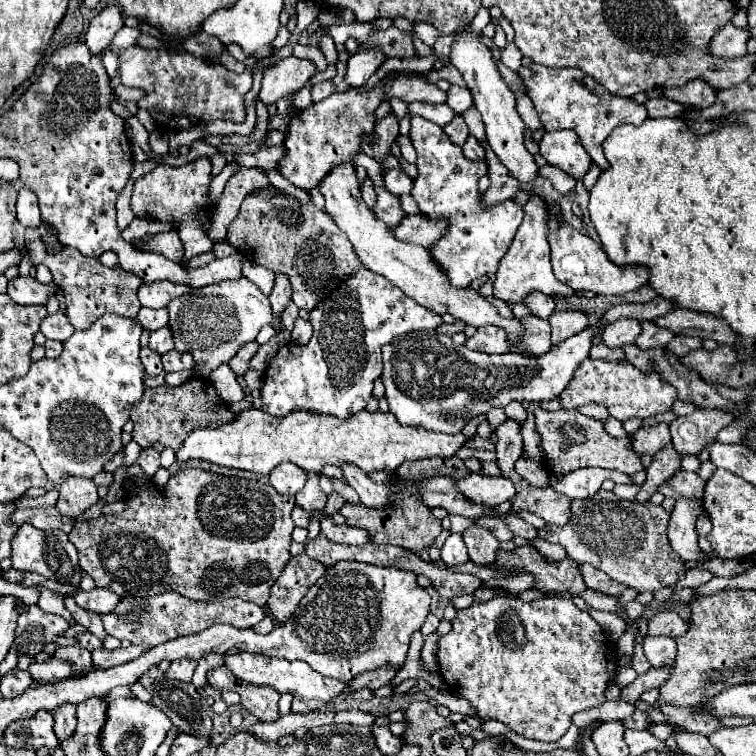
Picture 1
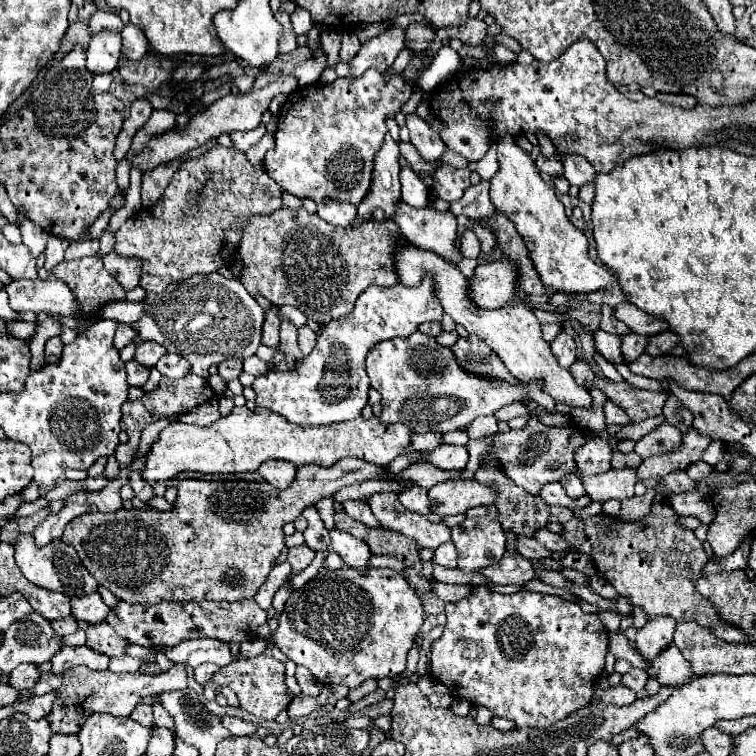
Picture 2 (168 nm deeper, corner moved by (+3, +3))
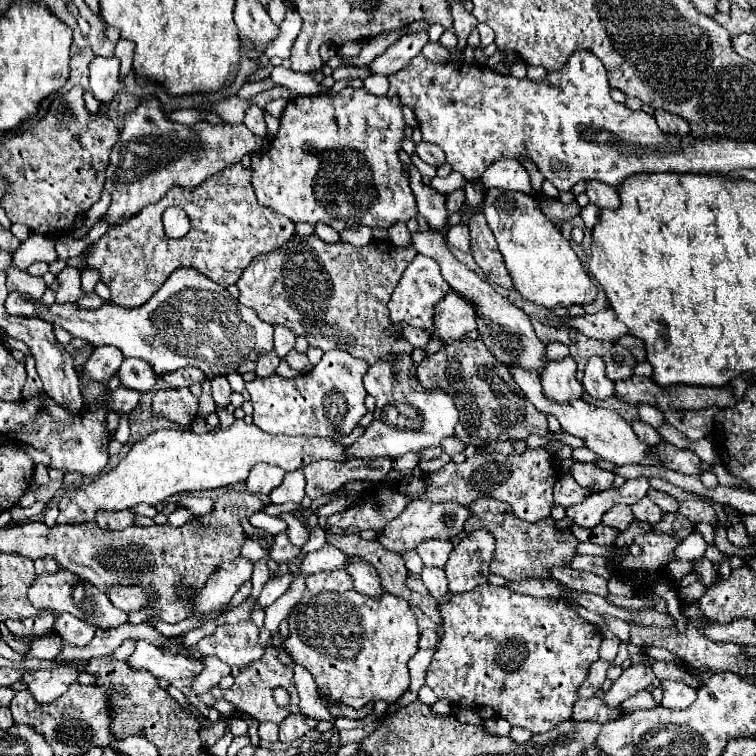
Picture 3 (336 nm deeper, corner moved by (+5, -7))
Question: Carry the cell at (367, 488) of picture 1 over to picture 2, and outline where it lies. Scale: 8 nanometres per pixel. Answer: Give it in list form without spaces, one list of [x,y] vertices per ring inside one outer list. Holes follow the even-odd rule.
[[[372,494],[368,498],[368,504],[384,528],[402,532],[404,536],[412,538],[418,548],[436,550],[440,544],[450,540],[450,528],[446,524],[434,524],[428,518],[406,510],[400,504],[398,494]]]

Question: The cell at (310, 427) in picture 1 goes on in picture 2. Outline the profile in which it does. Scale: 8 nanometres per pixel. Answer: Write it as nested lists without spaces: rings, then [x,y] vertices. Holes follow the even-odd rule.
[[[246,406],[234,408],[228,416],[216,420],[210,426],[194,426],[172,422],[166,426],[158,440],[152,444],[146,454],[146,468],[142,480],[154,486],[154,482],[166,482],[180,472],[204,472],[204,474],[234,474],[234,472],[256,472],[258,466],[266,460],[288,460],[294,466],[318,464],[332,466],[340,458],[354,456],[378,466],[392,462],[404,452],[412,436],[410,426],[406,424],[380,424],[374,416],[364,420],[362,416],[342,424],[328,426],[296,426],[284,420],[282,416],[256,408],[250,412]]]

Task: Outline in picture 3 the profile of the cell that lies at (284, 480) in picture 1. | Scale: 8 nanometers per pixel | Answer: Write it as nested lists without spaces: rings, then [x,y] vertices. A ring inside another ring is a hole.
[[[256,464],[256,468],[252,468],[246,486],[250,492],[254,494],[270,494],[274,488],[278,488],[284,480],[284,470],[276,468],[276,466],[268,466],[268,464]]]

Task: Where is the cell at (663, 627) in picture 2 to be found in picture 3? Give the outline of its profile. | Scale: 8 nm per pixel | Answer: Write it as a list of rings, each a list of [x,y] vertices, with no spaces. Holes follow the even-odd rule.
[[[640,662],[636,666],[630,666],[622,672],[622,676],[614,682],[614,686],[604,694],[604,702],[612,708],[618,708],[628,696],[632,696],[638,690],[644,690],[654,682],[654,670],[648,662]]]

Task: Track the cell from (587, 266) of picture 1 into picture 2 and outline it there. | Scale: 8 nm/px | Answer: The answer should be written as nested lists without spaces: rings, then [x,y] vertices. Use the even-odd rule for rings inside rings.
[[[500,132],[496,136],[496,148],[500,170],[490,180],[490,200],[500,214],[514,222],[516,232],[524,238],[524,246],[542,284],[570,294],[588,294],[606,288],[614,280],[614,274],[588,258],[586,236],[568,220],[552,186],[540,178],[532,156],[516,144],[512,132]]]

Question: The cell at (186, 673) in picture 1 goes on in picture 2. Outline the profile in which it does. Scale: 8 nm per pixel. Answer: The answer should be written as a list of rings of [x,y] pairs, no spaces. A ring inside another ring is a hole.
[[[176,664],[172,670],[162,672],[158,676],[148,674],[112,674],[110,670],[90,670],[86,666],[78,666],[68,670],[62,676],[54,676],[52,672],[42,672],[36,686],[30,690],[20,690],[18,700],[26,702],[26,698],[42,696],[48,692],[58,694],[58,702],[54,702],[46,720],[50,720],[50,728],[54,734],[78,734],[82,730],[86,718],[90,714],[112,714],[112,716],[130,716],[134,706],[152,694],[172,692],[186,688],[186,670],[182,664]]]

